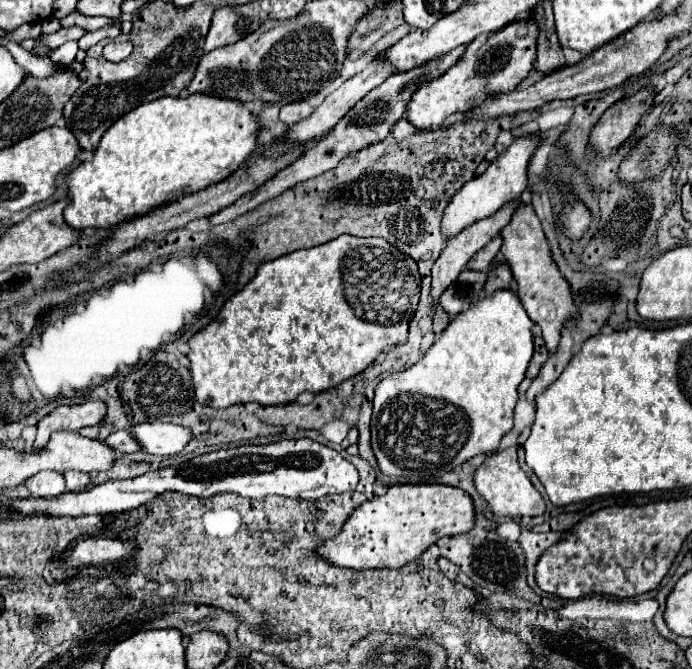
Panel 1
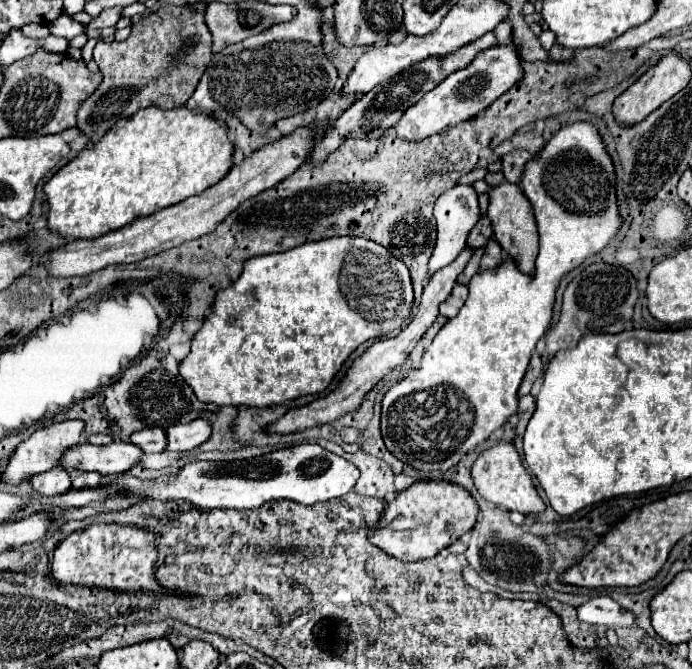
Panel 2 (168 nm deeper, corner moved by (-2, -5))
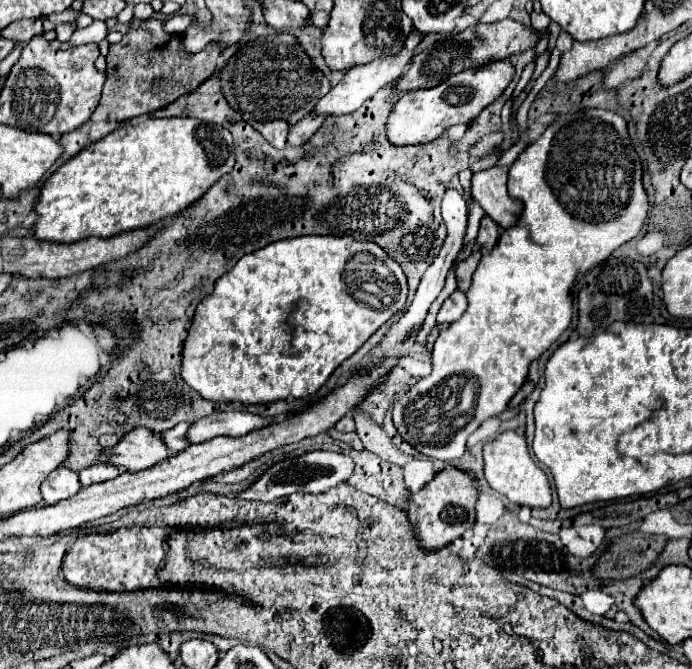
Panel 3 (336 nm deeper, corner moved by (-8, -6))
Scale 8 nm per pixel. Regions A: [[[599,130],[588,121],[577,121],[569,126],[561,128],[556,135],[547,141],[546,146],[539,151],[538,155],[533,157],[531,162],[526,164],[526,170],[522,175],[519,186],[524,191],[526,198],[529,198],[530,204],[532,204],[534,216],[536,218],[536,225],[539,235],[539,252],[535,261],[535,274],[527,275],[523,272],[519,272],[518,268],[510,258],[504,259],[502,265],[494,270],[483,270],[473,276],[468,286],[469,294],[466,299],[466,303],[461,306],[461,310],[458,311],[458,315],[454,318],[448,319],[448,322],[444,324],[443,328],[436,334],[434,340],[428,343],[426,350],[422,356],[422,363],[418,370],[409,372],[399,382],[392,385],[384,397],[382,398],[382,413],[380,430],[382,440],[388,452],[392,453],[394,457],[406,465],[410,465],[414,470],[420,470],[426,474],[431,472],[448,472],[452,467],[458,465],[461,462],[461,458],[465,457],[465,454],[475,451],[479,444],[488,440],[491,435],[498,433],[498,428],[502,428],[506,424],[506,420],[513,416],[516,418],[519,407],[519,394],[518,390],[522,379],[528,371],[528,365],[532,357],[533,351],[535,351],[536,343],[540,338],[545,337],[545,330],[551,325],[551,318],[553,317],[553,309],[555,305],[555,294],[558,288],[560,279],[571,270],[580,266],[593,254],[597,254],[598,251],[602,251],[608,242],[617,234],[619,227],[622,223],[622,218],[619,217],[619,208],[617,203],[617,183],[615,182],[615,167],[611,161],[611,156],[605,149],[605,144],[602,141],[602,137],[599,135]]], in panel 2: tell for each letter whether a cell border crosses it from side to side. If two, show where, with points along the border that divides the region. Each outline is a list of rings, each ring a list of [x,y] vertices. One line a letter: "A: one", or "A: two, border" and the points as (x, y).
A: one

